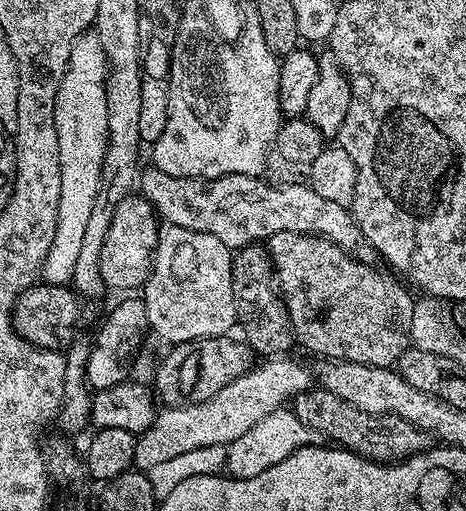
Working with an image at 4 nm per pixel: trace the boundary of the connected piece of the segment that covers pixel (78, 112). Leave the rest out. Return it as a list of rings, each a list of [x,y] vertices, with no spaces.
[[[95,30],[84,31],[74,41],[74,49],[70,49],[68,72],[58,85],[58,97],[54,105],[54,125],[58,129],[58,161],[62,189],[58,197],[58,217],[54,229],[54,241],[50,245],[50,253],[46,253],[42,279],[45,283],[71,284],[74,277],[74,265],[78,261],[78,252],[82,249],[82,240],[86,234],[86,224],[90,213],[94,210],[94,197],[98,197],[100,178],[102,177],[102,161],[106,157],[108,144],[108,125],[106,123],[106,81],[108,80],[108,62],[106,49],[102,49],[102,41]]]

